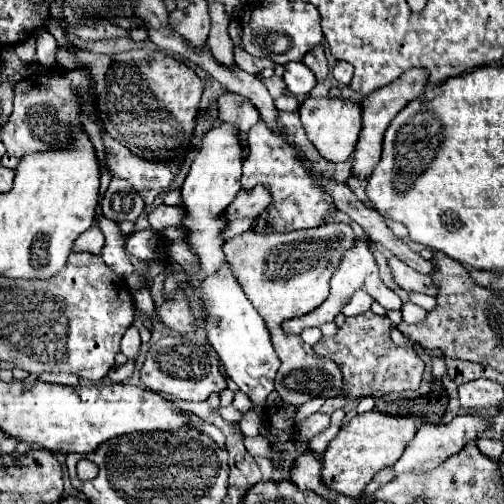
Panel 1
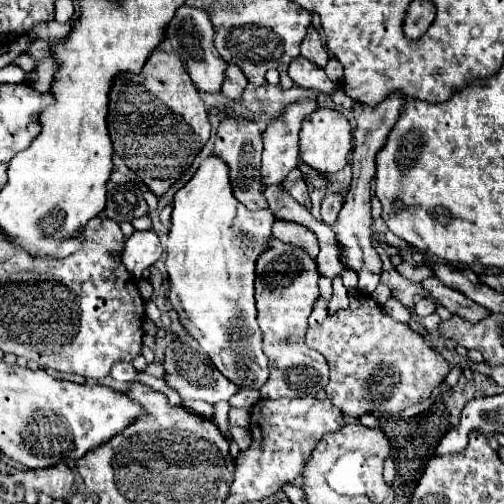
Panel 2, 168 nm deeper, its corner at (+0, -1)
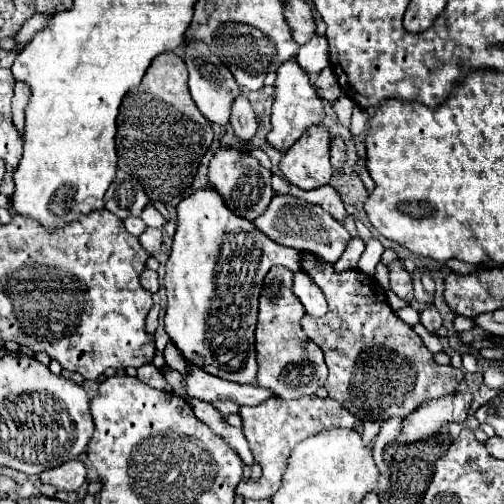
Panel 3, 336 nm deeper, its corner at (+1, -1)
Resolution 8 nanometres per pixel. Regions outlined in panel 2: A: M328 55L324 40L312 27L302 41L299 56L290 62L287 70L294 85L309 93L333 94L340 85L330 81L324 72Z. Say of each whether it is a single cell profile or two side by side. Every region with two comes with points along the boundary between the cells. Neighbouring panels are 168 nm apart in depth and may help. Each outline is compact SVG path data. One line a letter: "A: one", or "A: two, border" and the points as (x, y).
A: two, border (299, 56), (304, 56), (322, 68)

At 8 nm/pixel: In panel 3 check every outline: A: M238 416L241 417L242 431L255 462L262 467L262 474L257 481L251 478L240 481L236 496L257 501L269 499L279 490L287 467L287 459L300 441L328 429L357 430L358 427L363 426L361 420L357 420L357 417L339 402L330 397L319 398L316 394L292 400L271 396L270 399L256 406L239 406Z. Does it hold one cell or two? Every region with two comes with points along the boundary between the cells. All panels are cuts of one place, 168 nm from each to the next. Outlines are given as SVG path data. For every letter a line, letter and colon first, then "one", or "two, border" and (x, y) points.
A: one

